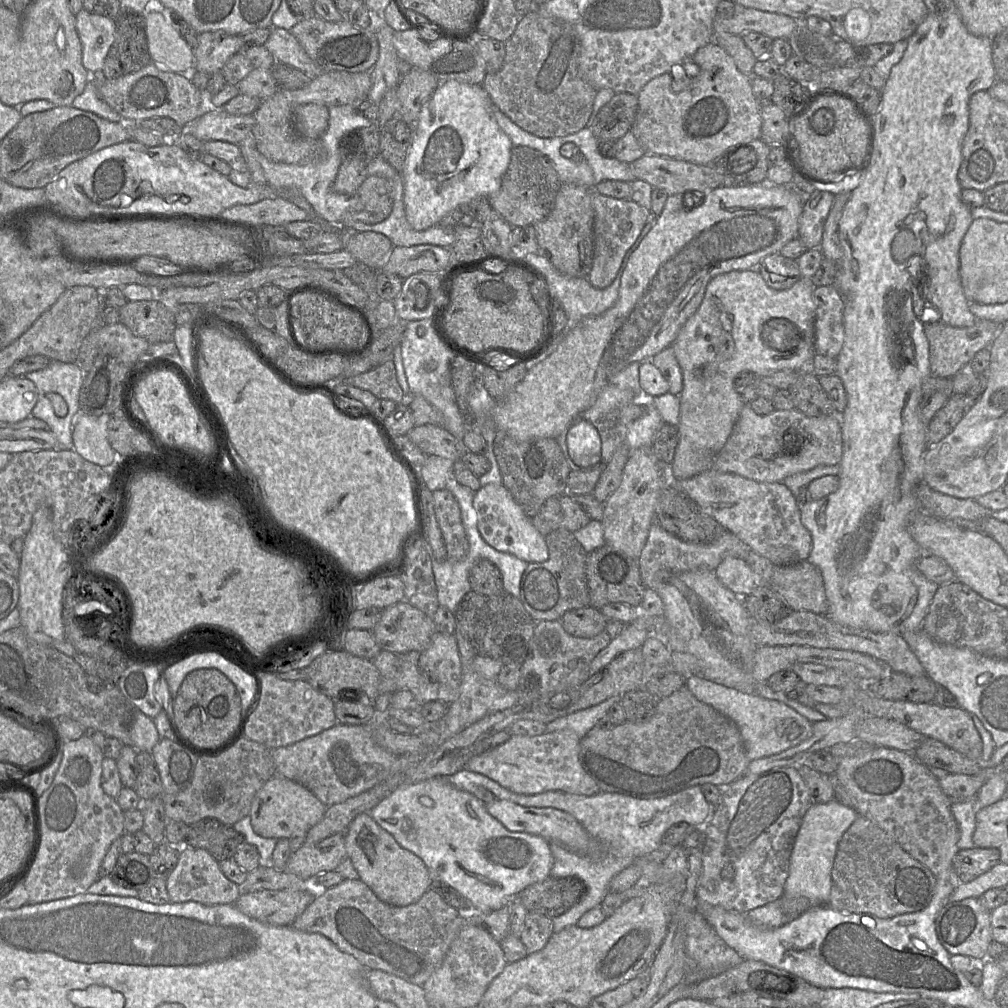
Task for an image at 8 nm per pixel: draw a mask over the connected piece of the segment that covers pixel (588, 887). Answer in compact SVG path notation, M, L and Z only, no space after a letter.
M462 769L455 774L448 777L438 777L445 778L451 785L457 789L467 791L474 794L479 787L483 787L495 795L499 800L507 800L524 807L536 807L536 808L555 808L564 812L571 814L585 829L585 831L590 835L590 837L597 843L604 847L604 852L600 857L592 857L585 854L580 854L567 849L566 847L550 842L550 849L553 856L553 866L550 871L550 875L556 878L563 877L576 877L583 882L585 885L585 893L579 900L577 904L571 907L565 913L553 917L553 933L558 933L568 926L574 926L578 922L579 918L588 910L599 907L602 899L608 892L609 883L611 879L625 869L627 866L632 864L636 859L641 858L654 850L661 848L662 838L665 832L674 824L680 822L686 822L692 827L703 827L704 824L713 814L713 807L707 802L700 786L693 786L684 789L675 794L654 798L654 799L638 799L622 794L599 792L592 796L571 794L563 791L553 790L542 792L532 795L524 795L514 793L497 782L491 780L490 778L472 772L467 769Z

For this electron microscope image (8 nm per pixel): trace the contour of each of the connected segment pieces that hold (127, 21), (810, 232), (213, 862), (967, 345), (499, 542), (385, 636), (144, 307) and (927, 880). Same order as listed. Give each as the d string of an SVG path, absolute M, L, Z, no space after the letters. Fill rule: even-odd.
M121 11L115 18L115 49L124 73L134 73L151 63L145 13Z
M815 190L807 196L798 227L798 238L807 249L819 248L824 223L834 199L834 194L823 190Z
M183 845L173 871L166 879L171 903L197 902L203 905L234 904L242 895L239 886L221 871L219 862L206 850Z
M976 319L974 325L969 327L953 327L942 321L925 324L925 333L929 341L931 374L937 377L952 378L967 365L974 355L989 348L998 336L1003 324L998 324L986 319Z
M503 484L481 487L474 493L473 507L477 515L477 528L488 545L528 563L544 562L548 559L545 535L539 531Z
M401 601L383 609L380 620L368 631L381 650L401 655L427 649L436 626L432 618Z
M157 299L127 301L119 312L120 322L150 344L172 340L176 328L175 315Z
M859 816L842 835L834 858L827 903L840 912L869 914L882 919L923 910L931 902L937 877L911 857L883 829Z

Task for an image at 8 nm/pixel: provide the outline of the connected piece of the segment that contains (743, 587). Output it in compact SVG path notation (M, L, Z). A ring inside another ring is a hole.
M727 557L715 569L718 580L737 596L745 597L760 584L760 580L743 559Z

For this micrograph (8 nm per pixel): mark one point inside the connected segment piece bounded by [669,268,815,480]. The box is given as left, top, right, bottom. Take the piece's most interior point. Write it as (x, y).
(742, 325)

